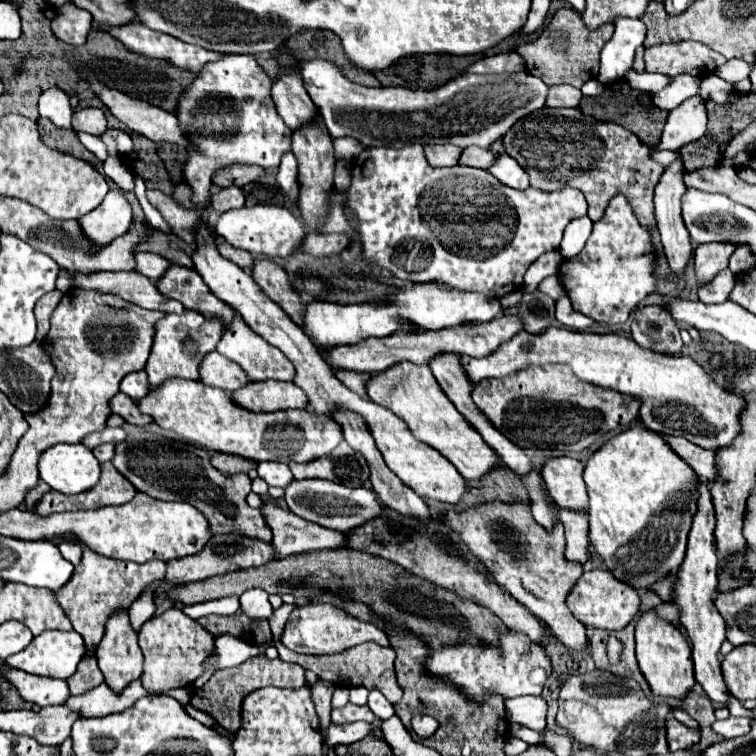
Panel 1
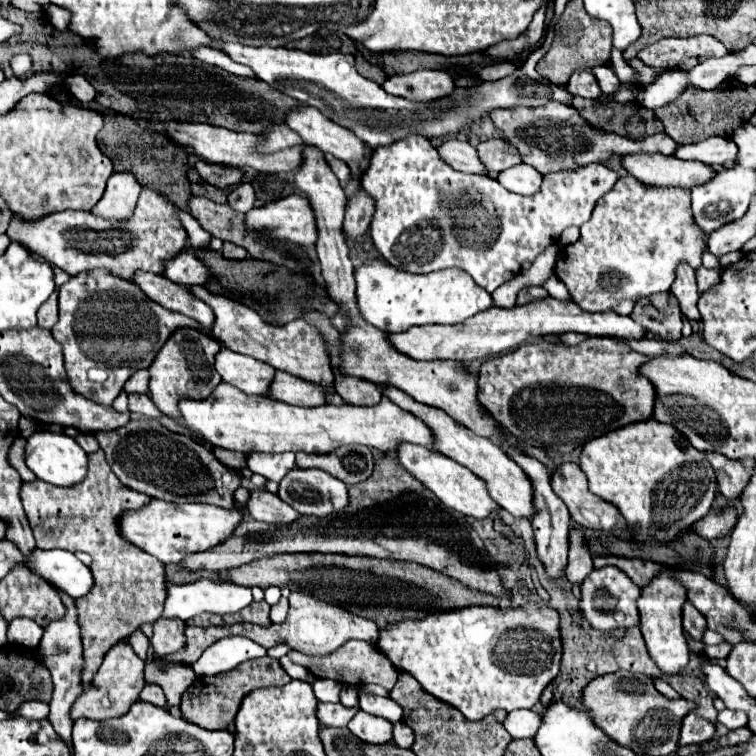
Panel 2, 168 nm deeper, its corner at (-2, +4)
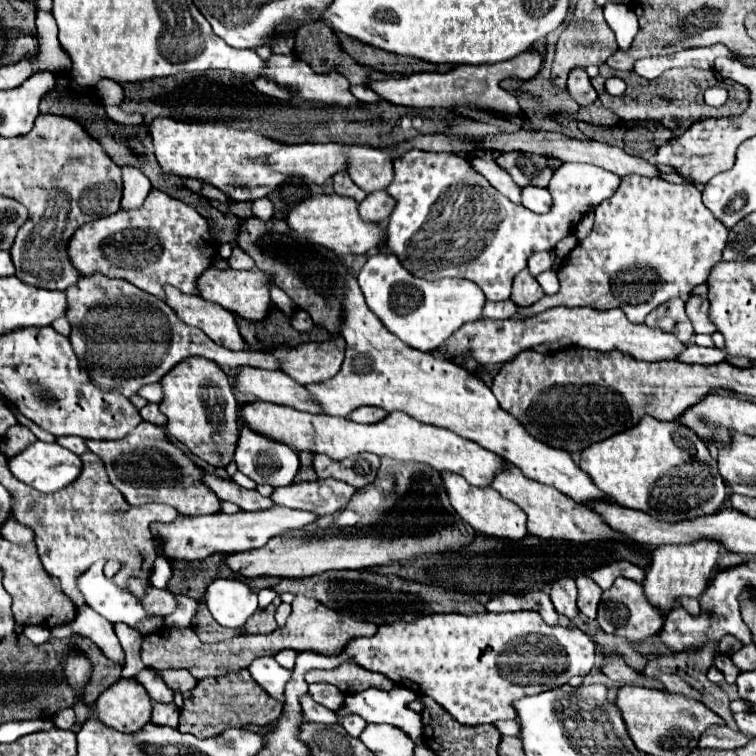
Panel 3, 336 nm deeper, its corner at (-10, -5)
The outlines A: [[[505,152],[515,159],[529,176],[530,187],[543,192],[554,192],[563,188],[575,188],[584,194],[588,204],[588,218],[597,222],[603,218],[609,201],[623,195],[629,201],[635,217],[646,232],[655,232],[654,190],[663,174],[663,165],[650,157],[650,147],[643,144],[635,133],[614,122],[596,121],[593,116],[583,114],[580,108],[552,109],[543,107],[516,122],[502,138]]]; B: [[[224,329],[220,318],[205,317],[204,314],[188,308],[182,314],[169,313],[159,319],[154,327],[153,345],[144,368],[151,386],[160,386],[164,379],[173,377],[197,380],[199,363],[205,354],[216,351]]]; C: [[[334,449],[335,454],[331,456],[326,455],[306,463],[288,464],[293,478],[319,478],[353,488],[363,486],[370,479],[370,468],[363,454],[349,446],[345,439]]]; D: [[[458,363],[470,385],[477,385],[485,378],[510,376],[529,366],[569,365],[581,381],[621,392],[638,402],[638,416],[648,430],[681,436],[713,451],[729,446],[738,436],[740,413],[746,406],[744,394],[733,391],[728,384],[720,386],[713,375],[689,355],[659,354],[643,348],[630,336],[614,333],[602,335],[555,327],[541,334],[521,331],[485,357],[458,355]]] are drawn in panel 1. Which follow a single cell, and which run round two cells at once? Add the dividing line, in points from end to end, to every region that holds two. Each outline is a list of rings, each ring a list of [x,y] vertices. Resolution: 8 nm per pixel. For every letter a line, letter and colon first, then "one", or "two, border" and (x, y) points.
A: one
B: one
C: one
D: one

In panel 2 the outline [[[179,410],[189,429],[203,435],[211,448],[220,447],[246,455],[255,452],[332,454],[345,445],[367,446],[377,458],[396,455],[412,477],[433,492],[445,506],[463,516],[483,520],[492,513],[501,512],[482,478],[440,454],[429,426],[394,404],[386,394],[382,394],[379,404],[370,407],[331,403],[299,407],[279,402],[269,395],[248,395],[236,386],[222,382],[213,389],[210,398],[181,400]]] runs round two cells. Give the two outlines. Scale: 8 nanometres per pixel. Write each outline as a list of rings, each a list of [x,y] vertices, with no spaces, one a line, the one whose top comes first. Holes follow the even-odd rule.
[[[222,382],[213,389],[210,398],[181,400],[179,410],[189,429],[203,435],[207,446],[225,448],[234,452],[282,453],[305,452],[332,454],[345,445],[362,445],[372,449],[375,456],[396,455],[404,443],[424,446],[440,453],[435,435],[417,416],[394,404],[382,394],[375,406],[323,406],[299,407],[279,402],[268,396],[248,395]]]
[[[404,443],[399,445],[396,458],[412,477],[422,483],[428,491],[433,492],[445,506],[456,510],[457,513],[471,519],[483,520],[490,517],[492,513],[501,512],[499,504],[491,498],[482,478],[475,476],[471,470],[450,460],[444,454],[432,452],[424,446]]]

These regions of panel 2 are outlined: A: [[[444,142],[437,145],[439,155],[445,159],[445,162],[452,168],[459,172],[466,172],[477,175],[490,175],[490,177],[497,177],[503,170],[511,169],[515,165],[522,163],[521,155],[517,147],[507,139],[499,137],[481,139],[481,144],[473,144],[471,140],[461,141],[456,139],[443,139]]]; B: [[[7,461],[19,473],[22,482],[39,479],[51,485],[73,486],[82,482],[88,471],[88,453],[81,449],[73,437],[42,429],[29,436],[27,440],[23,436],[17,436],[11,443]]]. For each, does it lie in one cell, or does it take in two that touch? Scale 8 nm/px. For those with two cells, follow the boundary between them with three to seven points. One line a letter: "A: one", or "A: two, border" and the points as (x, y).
A: two, border (475, 144), (476, 153), (489, 174)
B: two, border (26, 440), (23, 446), (23, 460), (26, 467), (36, 478)

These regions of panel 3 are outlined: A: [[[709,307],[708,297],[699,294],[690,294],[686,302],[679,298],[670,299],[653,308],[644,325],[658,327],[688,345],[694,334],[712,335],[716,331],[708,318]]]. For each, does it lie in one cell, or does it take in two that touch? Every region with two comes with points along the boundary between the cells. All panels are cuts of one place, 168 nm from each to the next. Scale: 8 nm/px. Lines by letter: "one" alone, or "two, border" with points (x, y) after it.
A: two, border (686, 302), (685, 313), (694, 333)

